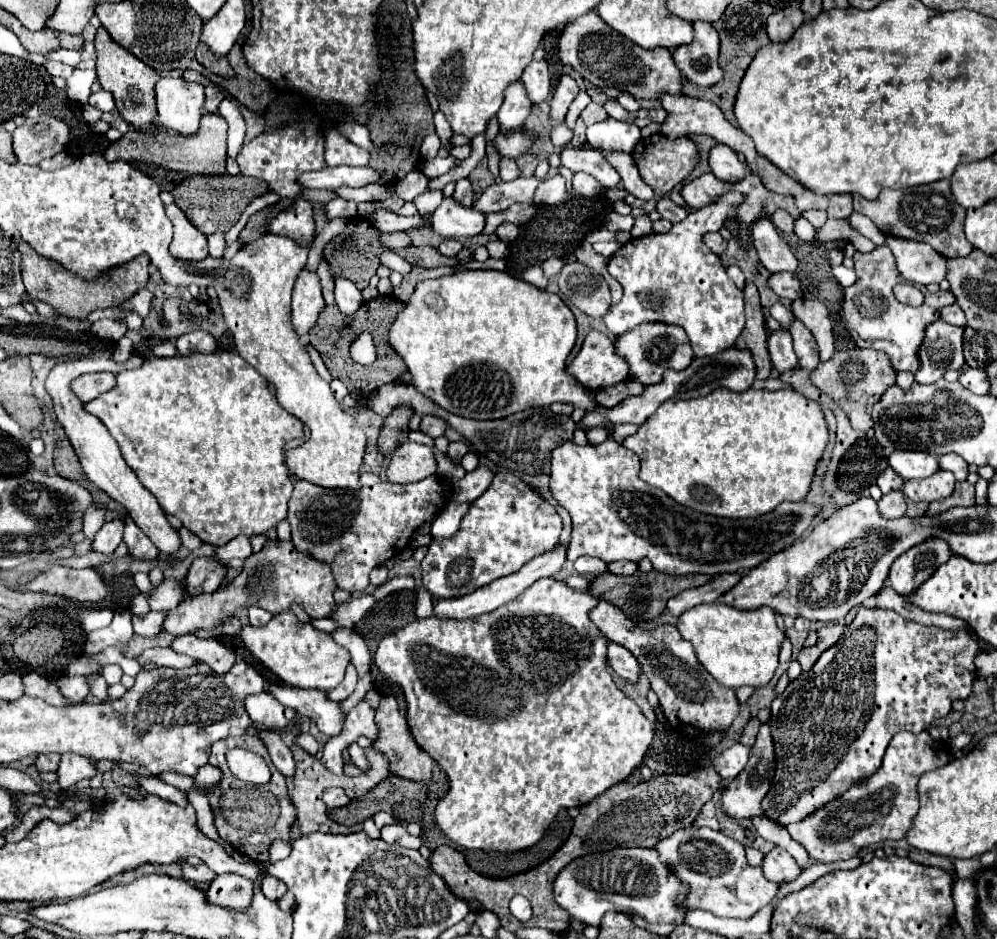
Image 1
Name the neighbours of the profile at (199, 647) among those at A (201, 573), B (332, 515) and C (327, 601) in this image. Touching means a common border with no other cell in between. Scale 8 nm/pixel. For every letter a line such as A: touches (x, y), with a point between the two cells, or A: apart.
A: apart
B: apart
C: touches (185, 633)

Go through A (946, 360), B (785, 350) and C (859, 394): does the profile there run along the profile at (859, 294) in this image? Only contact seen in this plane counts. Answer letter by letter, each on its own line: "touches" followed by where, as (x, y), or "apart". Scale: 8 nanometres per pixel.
A: touches (922, 342)
B: apart
C: touches (879, 351)

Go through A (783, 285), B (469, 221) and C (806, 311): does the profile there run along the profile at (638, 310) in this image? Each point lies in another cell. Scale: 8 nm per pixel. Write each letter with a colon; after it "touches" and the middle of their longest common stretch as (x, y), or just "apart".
A: apart
B: apart
C: apart

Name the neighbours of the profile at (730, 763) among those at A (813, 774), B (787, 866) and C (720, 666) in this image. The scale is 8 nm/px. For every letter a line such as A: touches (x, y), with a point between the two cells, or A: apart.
A: apart
B: apart
C: apart

